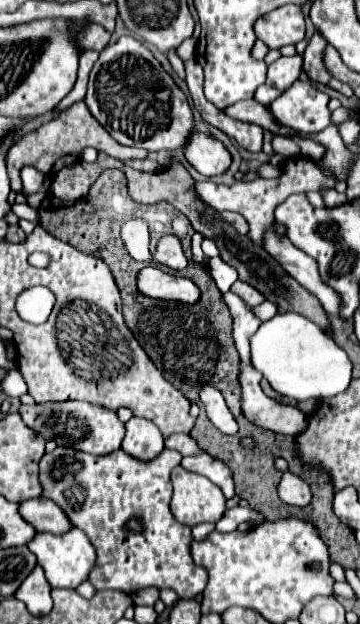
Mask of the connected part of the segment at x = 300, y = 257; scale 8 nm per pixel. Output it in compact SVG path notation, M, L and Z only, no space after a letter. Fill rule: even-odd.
M270 228L266 232L266 240L264 240L264 250L274 256L282 268L292 274L304 288L308 288L308 292L312 292L320 304L324 306L324 310L330 316L342 318L340 316L340 294L334 288L328 288L328 284L324 284L320 280L320 272L316 268L316 260L312 260L312 256L308 256L306 252L300 252L296 246L292 246L286 238L276 236L274 228Z

